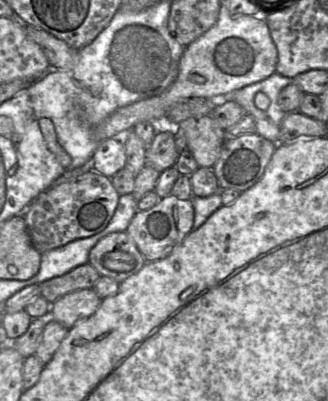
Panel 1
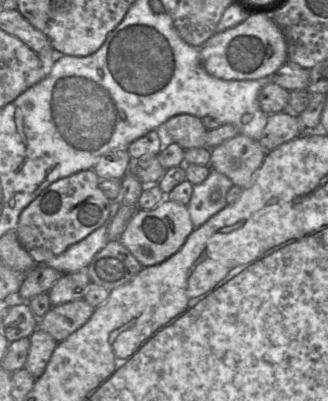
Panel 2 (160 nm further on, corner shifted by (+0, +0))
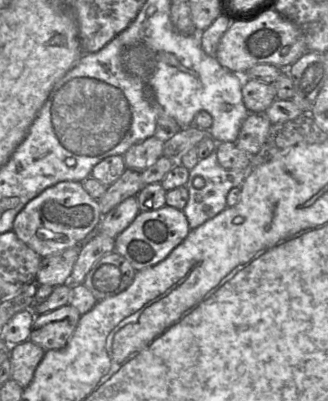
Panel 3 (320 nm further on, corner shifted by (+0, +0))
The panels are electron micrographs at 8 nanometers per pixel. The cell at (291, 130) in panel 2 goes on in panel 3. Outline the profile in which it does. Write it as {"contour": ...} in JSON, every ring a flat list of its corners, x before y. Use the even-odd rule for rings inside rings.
{"contour":[[250,113,240,128,235,144,249,156,254,156,264,145,271,125,265,114]]}

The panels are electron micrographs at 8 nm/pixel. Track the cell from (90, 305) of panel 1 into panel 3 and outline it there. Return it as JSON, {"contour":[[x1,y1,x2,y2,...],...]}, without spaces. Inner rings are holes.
{"contour":[[72,305,36,315,29,340,45,352,62,349,68,344,80,318,81,314]]}

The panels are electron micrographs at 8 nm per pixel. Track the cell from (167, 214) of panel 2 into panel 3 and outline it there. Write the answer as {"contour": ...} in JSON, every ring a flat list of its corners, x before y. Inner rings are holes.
{"contour":[[165,205,142,212,115,238,115,252,125,257,136,271,152,267,168,255,187,237,191,228,183,210]]}

